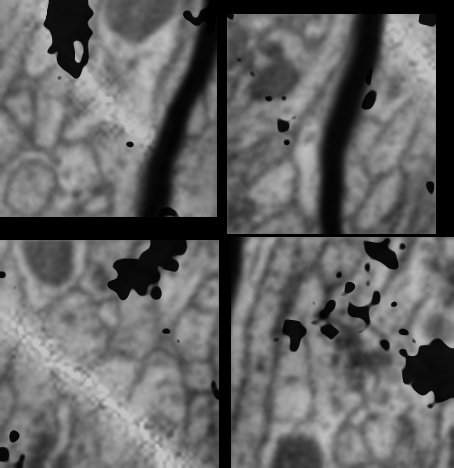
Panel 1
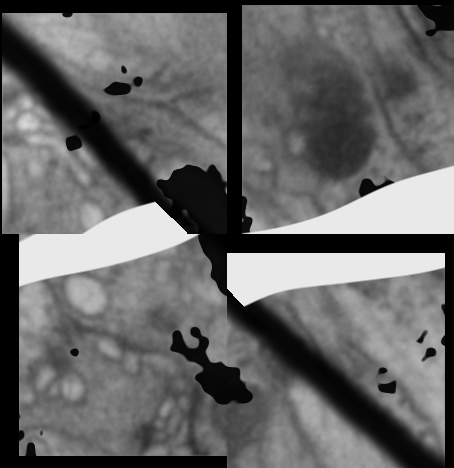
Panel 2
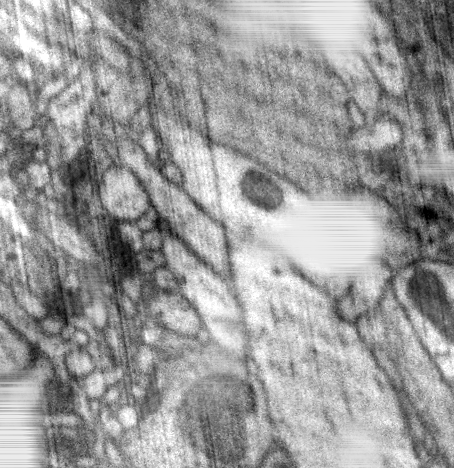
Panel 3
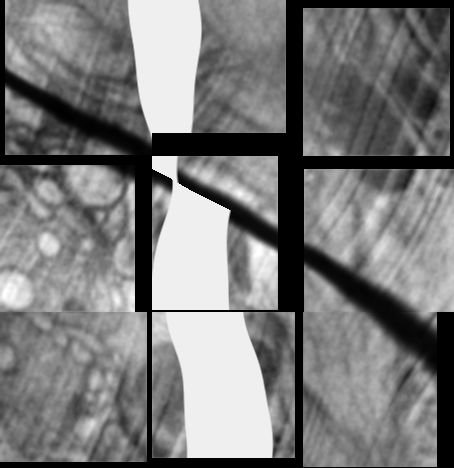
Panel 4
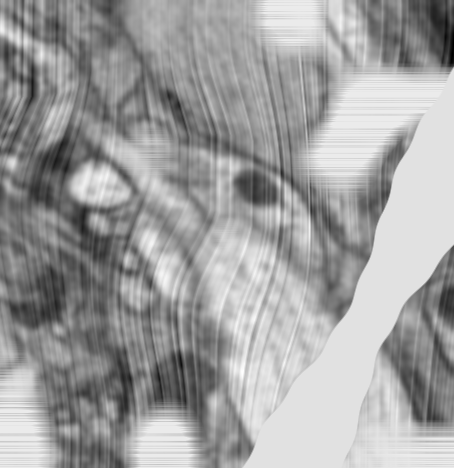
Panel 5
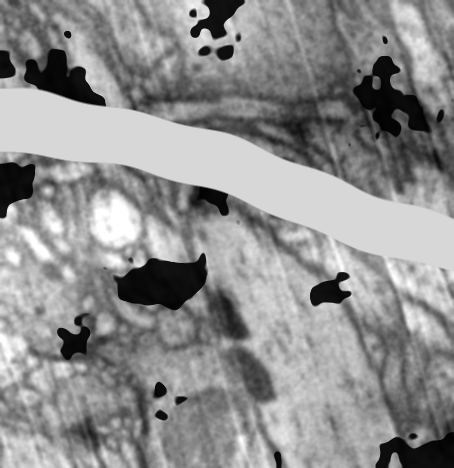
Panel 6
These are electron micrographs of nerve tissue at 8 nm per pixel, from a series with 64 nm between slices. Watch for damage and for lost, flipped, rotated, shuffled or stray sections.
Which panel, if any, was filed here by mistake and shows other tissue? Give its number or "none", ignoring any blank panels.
1

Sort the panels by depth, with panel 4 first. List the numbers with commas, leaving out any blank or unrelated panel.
4, 2, 6, 5, 3

